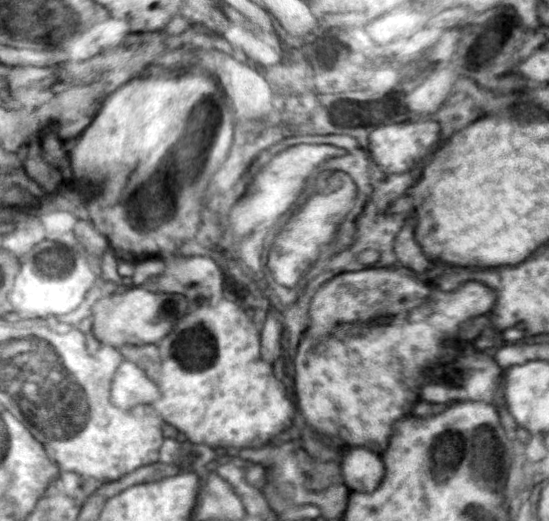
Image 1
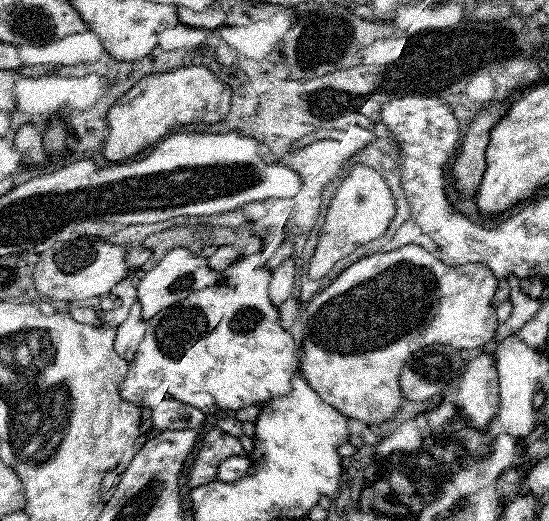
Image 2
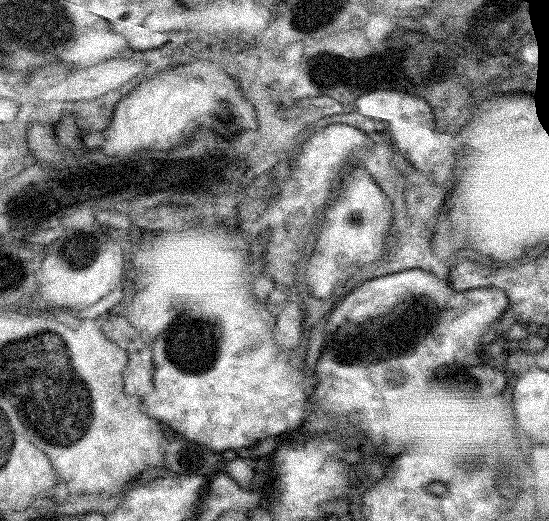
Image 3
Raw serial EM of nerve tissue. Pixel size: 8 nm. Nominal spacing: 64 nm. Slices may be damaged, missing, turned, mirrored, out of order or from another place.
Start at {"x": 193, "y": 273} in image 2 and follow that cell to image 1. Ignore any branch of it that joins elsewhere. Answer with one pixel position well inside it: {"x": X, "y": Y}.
{"x": 135, "y": 318}

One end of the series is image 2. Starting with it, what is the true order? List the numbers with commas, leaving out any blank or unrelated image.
2, 3, 1

